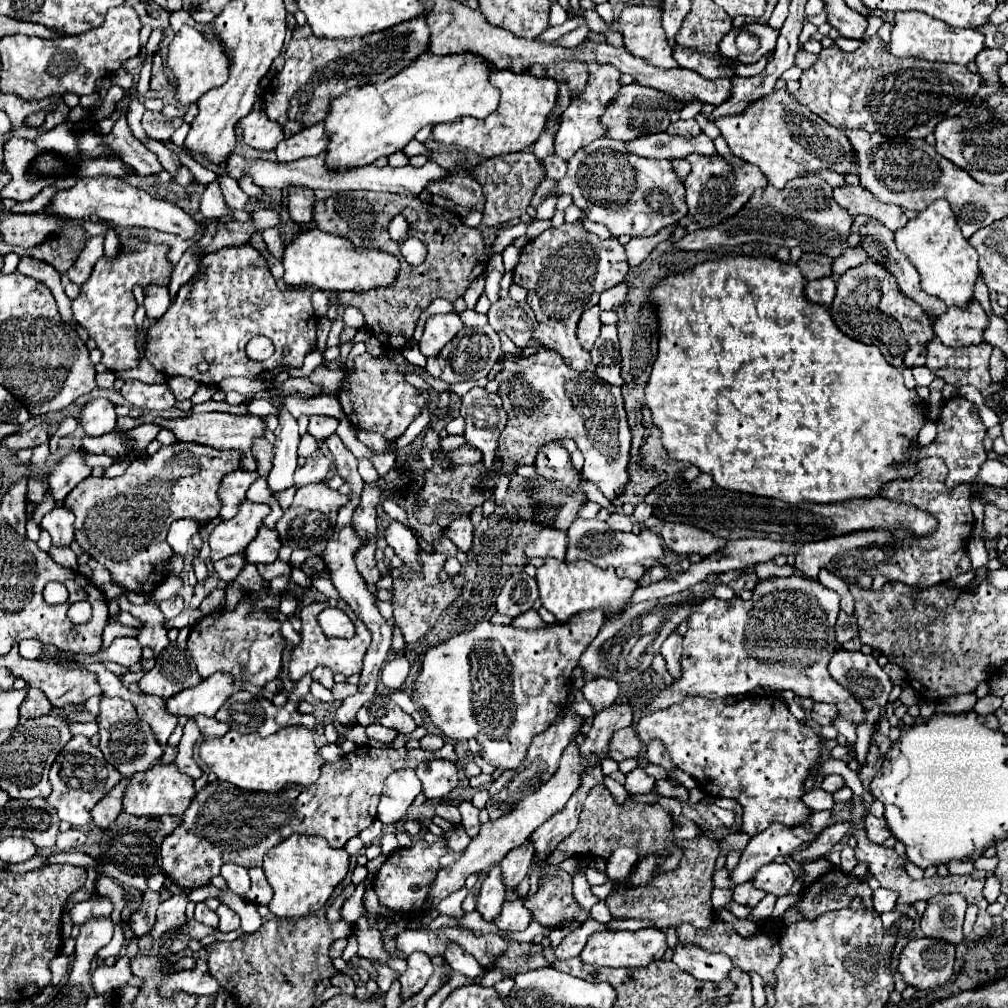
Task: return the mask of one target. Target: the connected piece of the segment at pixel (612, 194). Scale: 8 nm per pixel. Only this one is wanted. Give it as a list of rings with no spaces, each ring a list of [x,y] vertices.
[[[595,139],[567,163],[567,175],[555,189],[569,193],[585,217],[605,225],[613,237],[651,237],[687,215],[685,187],[675,177],[669,159],[645,159],[629,153],[621,141]]]

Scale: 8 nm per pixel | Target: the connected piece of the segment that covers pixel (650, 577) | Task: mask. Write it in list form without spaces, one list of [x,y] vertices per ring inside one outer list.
[[[655,565],[655,567],[651,567],[651,569],[643,575],[643,579],[639,581],[639,585],[651,585],[653,581],[663,579],[665,575],[667,575],[667,569],[665,569],[665,567],[661,567],[661,565]]]

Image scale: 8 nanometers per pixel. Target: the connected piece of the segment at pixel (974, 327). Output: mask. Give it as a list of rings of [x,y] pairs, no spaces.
[[[971,299],[967,307],[949,307],[935,319],[935,335],[949,347],[977,345],[983,341],[983,327],[987,315],[977,299]]]

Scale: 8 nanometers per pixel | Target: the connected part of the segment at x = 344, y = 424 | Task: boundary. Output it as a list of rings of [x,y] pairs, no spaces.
[[[346,416],[339,420],[336,433],[341,437],[345,446],[355,455],[357,459],[363,457],[363,444],[357,439],[355,428]]]

